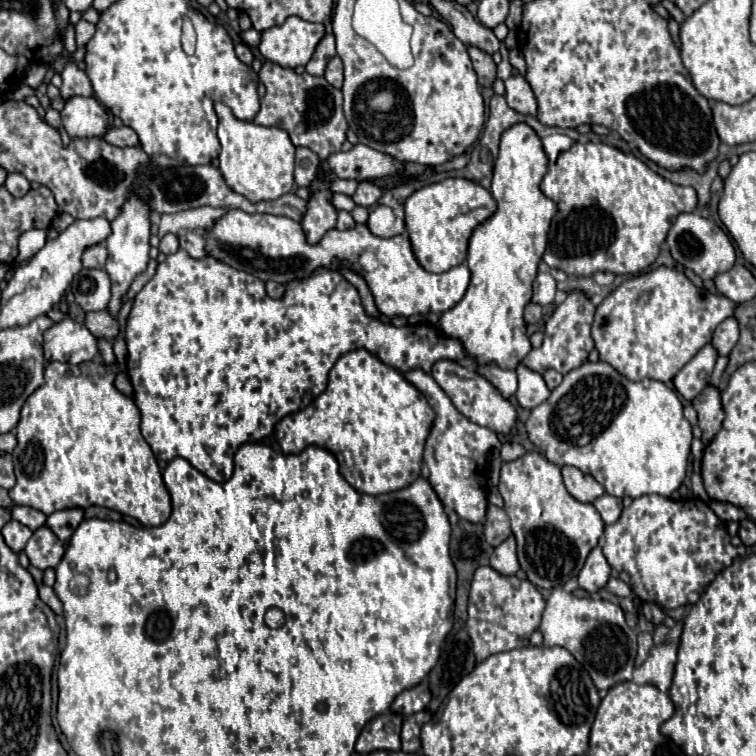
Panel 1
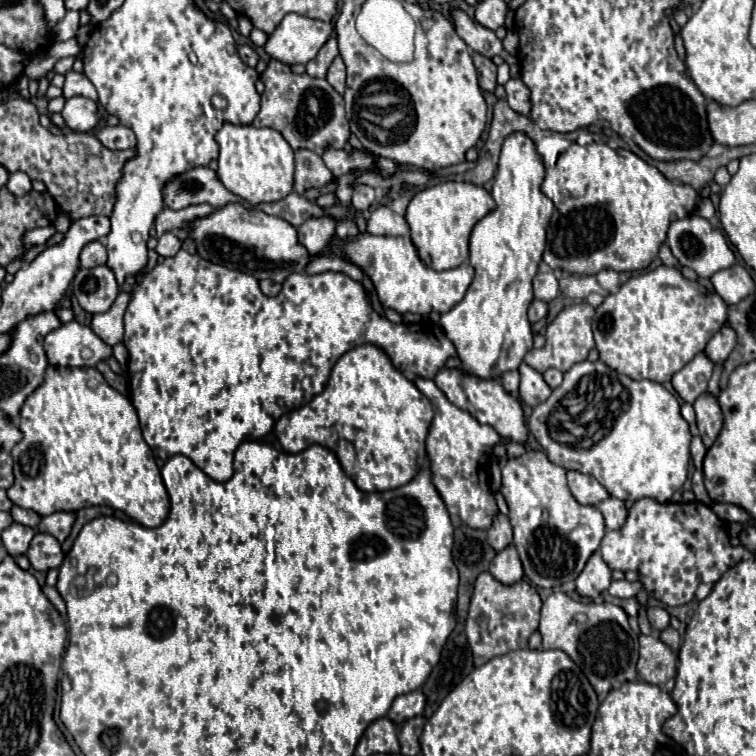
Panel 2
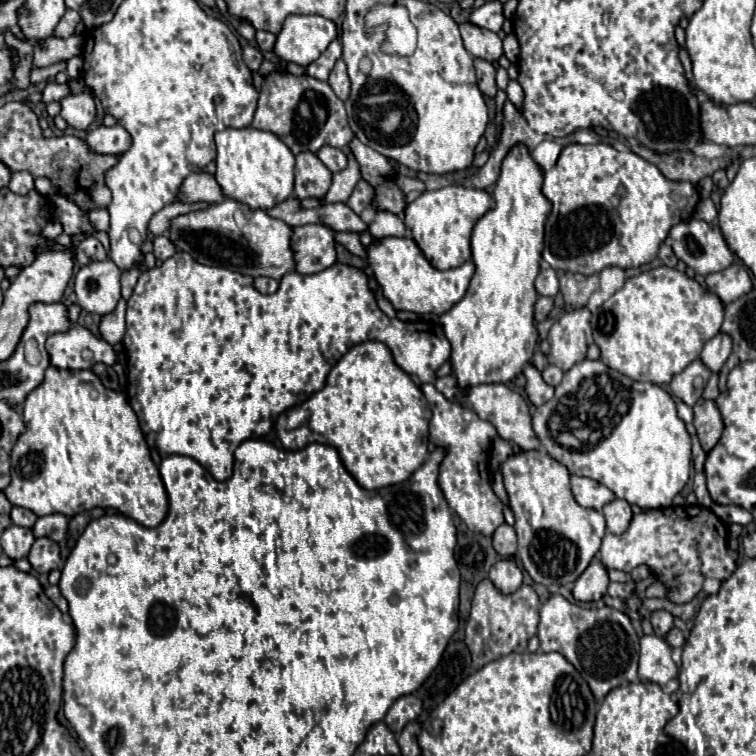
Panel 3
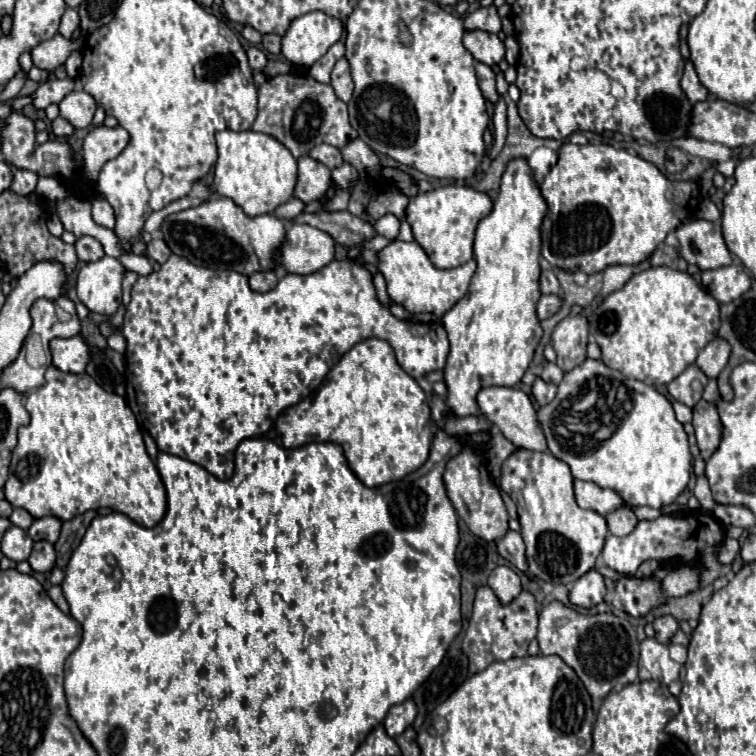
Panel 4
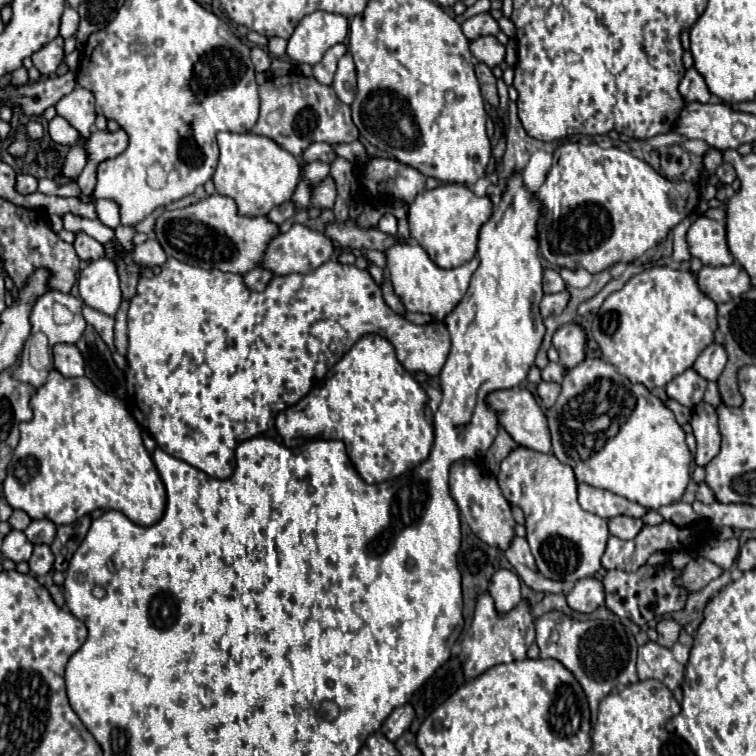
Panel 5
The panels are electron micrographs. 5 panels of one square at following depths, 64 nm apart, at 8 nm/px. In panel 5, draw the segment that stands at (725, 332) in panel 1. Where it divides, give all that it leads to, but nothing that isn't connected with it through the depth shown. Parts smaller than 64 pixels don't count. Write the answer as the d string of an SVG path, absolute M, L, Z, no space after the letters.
M710 344L708 348L704 348L704 352L700 352L700 356L694 362L694 368L706 380L718 380L720 372L726 366L726 360L728 360L728 356L724 352L724 346Z

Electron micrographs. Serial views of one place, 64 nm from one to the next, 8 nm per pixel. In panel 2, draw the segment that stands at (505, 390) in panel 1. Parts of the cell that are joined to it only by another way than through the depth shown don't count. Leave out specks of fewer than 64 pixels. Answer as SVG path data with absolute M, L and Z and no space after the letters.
M510 370L510 372L504 372L504 374L500 374L500 384L504 386L504 390L506 392L510 392L510 394L516 394L518 392L518 384L520 384L520 374L516 372L516 370Z

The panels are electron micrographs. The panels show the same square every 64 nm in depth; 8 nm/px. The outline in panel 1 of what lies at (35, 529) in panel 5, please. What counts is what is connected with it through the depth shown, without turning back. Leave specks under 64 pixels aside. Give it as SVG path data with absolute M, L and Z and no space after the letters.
M72 508L72 510L60 510L48 516L46 526L54 530L54 534L66 542L72 532L78 528L78 524L84 520L84 510L82 508Z

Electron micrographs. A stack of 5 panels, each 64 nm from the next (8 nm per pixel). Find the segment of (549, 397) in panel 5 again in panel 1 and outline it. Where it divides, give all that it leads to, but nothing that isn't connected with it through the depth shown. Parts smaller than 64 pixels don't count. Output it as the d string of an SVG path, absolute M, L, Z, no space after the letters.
M520 364L516 368L516 374L518 374L516 400L518 400L518 404L522 408L532 410L532 408L536 408L538 404L542 404L550 396L548 386L544 384L544 378L538 372L532 372L532 370L528 370L526 366Z

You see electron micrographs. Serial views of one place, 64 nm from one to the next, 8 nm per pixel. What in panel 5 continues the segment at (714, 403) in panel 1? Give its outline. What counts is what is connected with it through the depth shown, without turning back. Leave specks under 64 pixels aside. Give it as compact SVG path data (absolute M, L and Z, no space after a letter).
M700 402L694 410L692 410L692 430L698 442L698 450L696 450L696 464L698 466L706 466L720 450L720 430L718 430L718 416L716 416L716 408Z

